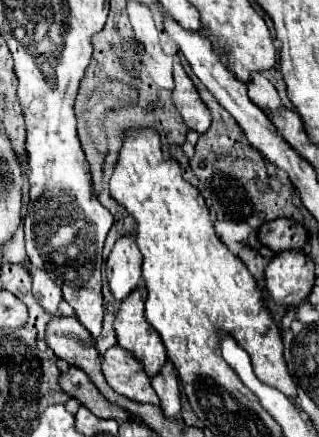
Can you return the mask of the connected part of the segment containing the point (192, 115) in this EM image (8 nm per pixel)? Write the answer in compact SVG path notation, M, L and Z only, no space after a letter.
M175 57L173 61L173 77L175 77L175 89L173 89L173 105L179 111L179 115L183 117L185 125L191 131L197 131L199 135L203 135L209 125L211 125L211 115L209 109L203 105L195 85L191 83L191 79L185 75L179 57Z

